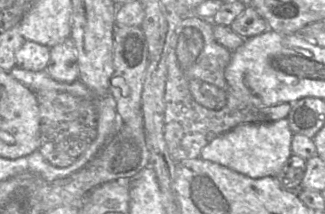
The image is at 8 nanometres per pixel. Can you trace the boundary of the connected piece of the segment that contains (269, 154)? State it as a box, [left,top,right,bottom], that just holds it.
[199,117,292,179]

